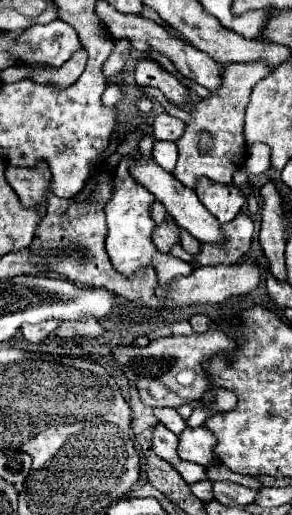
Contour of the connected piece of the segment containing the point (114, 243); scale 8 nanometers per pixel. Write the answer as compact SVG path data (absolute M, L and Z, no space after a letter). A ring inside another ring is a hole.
M129 155L123 156L116 168L116 187L112 199L106 203L106 219L108 219L108 237L106 237L106 251L112 261L112 267L130 277L134 271L142 267L154 267L158 282L162 287L168 287L176 277L186 277L194 271L194 267L170 253L160 253L152 241L152 233L156 229L154 219L150 217L150 207L156 201L156 197L142 187L132 175L130 175Z

